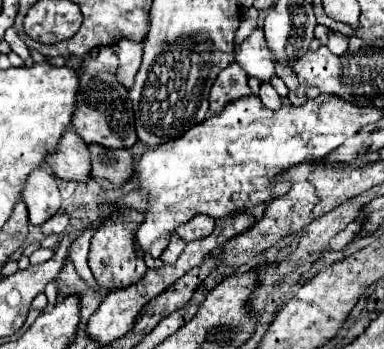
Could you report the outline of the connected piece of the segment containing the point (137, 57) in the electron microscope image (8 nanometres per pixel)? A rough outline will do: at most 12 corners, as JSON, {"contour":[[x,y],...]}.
{"contour":[[123,37],[117,79],[131,89],[141,65],[143,41]]}

